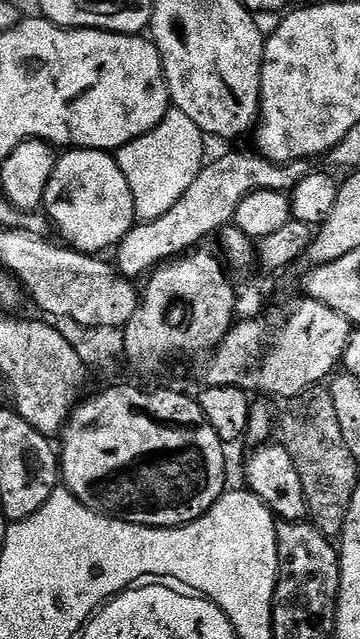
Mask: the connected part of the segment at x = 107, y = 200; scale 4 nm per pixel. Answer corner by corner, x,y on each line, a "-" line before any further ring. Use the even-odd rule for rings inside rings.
67,150
59,156
57,167
49,178
48,189
45,190
43,208
47,218
67,239
63,240
83,255
97,256
99,253
106,253
102,251
108,250
109,247
117,248
136,224
133,191
125,179
123,164
114,158
113,154
105,151

